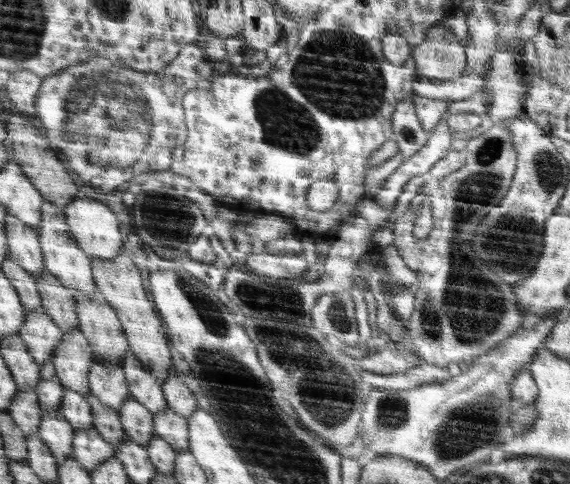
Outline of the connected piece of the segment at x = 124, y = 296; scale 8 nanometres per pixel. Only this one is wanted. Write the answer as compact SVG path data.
M121 249L116 257L93 258L93 278L97 284L97 290L105 297L105 300L113 306L117 317L124 327L125 336L129 340L129 351L132 352L141 362L146 371L168 371L172 359L168 349L168 337L166 327L162 327L160 317L156 315L152 301L148 299L138 269L134 267L132 259L124 255Z

